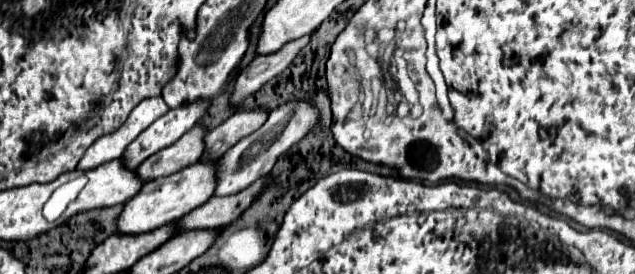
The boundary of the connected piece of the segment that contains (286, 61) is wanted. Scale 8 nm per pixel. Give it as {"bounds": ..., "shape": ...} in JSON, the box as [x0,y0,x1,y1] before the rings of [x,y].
{"bounds":[231,32,315,106],"shape":[[[311,32],[311,34],[303,36],[303,38],[291,40],[289,44],[285,44],[275,54],[255,56],[253,62],[239,72],[237,82],[235,82],[235,90],[233,90],[233,96],[231,96],[231,104],[233,106],[241,106],[247,96],[251,96],[253,92],[257,92],[271,78],[279,76],[295,60],[295,56],[311,42],[313,34],[315,32]]]}

